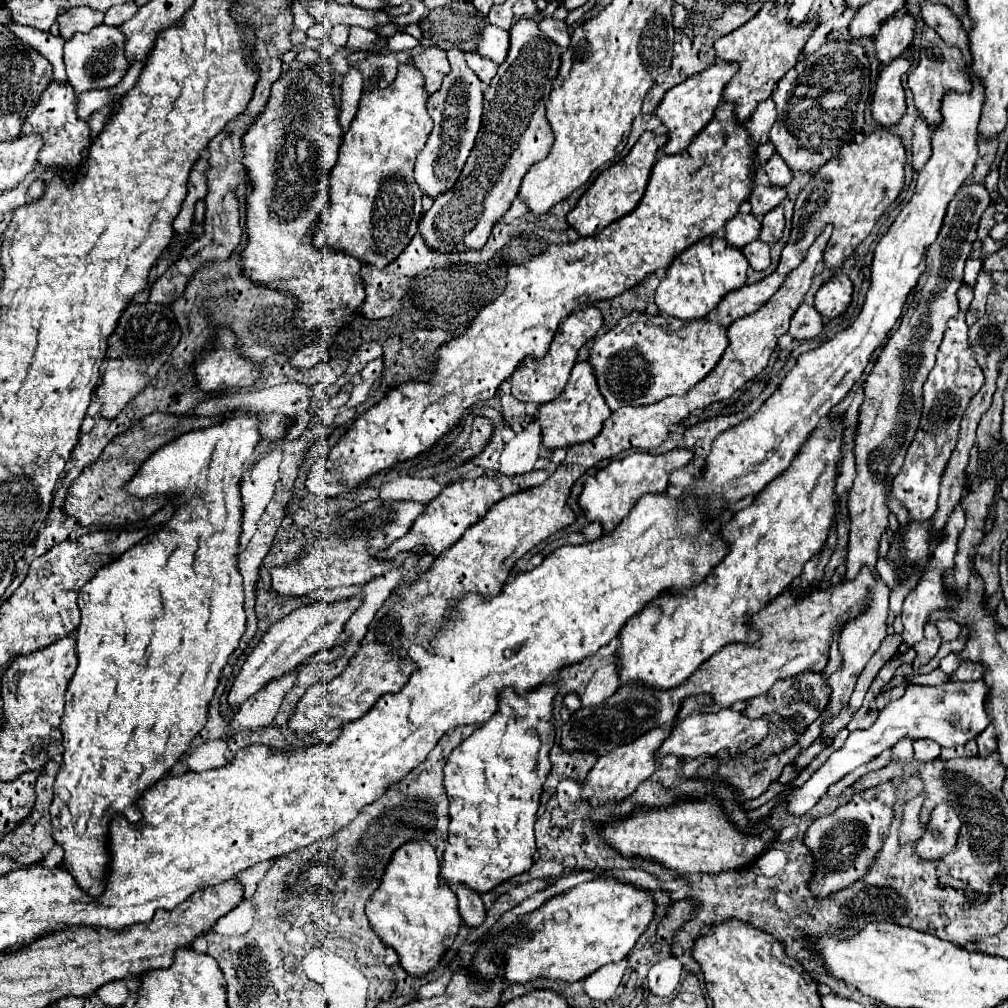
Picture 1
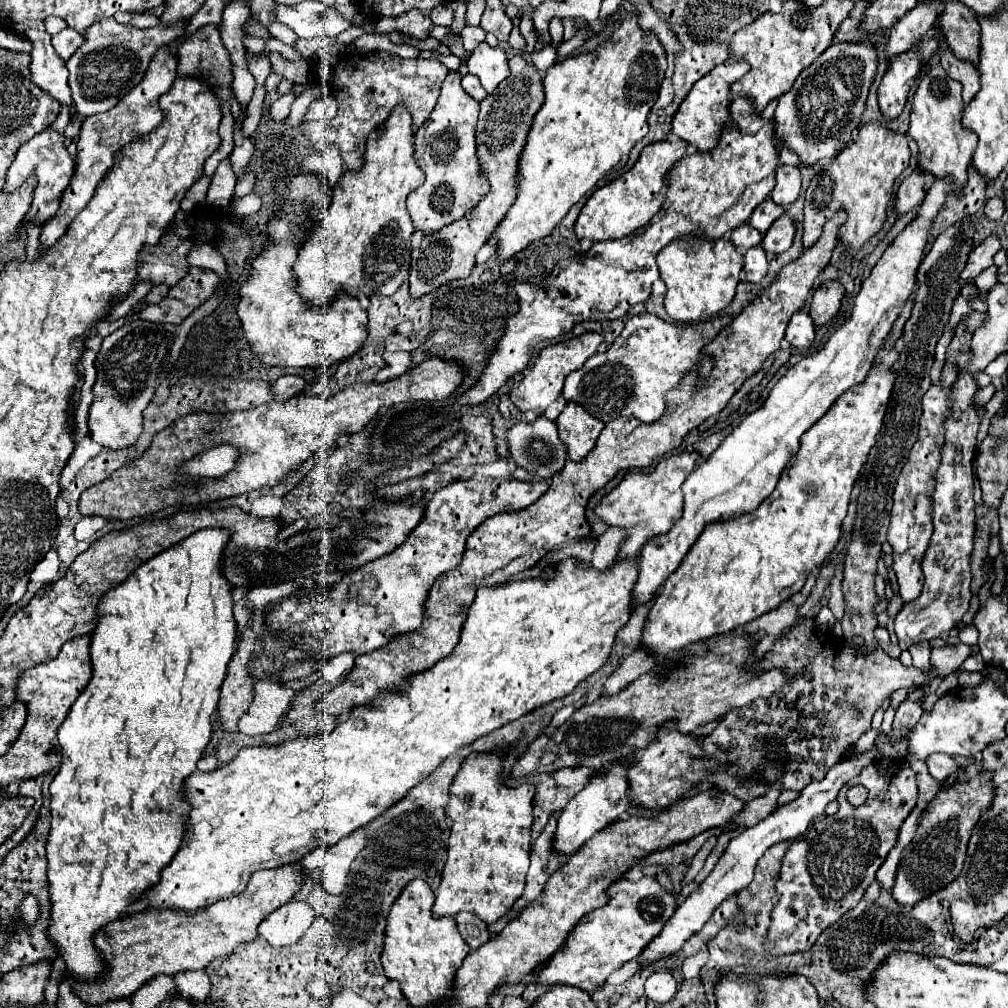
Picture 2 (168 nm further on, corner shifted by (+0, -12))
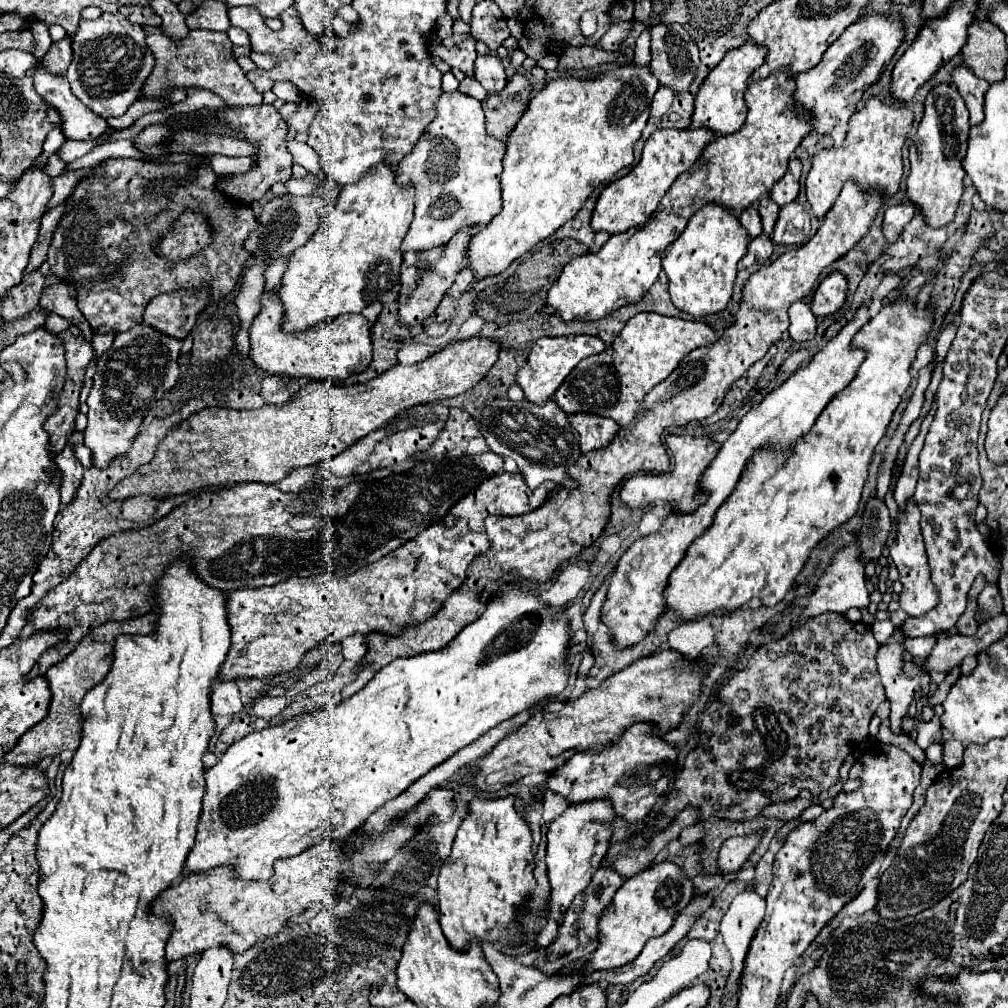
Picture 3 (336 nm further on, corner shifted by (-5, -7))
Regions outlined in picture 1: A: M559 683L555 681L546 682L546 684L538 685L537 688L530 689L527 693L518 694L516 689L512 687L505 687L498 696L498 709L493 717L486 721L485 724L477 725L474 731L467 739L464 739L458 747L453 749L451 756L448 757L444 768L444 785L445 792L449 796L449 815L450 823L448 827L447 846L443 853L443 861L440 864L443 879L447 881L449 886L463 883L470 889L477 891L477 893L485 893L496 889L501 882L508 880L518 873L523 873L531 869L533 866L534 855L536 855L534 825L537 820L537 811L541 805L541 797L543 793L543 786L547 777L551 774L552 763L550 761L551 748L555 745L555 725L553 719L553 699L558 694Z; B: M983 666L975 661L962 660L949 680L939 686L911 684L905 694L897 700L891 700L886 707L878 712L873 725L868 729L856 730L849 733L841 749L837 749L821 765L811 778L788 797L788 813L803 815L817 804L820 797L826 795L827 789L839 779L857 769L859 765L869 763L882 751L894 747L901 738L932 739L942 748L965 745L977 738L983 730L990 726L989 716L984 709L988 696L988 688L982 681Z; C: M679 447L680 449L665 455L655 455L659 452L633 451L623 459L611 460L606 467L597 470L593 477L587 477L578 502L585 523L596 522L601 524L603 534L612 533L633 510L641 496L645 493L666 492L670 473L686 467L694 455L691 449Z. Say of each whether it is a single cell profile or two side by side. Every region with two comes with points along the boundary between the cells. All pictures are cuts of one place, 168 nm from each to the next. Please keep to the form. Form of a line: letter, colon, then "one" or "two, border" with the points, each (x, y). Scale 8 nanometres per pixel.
A: one
B: two, border (981, 679), (968, 681), (949, 680)
C: one

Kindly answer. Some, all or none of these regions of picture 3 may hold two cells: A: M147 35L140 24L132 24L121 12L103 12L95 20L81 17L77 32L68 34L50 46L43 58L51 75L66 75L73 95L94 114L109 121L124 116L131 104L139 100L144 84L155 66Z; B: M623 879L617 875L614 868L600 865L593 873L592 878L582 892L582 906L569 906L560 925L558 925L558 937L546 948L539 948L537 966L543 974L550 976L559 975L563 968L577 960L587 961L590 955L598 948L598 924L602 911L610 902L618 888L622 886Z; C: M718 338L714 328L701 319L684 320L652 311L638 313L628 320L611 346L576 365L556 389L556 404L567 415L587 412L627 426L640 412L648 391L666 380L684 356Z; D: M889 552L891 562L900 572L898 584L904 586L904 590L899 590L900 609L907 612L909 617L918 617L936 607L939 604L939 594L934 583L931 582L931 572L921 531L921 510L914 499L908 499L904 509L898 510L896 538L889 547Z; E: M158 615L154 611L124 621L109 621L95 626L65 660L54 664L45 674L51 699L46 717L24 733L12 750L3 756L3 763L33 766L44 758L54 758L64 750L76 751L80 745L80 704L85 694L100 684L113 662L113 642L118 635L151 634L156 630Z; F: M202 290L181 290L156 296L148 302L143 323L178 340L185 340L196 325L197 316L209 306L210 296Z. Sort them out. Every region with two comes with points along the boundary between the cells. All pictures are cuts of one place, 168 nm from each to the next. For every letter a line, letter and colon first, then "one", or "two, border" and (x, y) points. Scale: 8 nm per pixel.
A: two, border (72, 34), (72, 59), (68, 64), (65, 74)
B: one
C: one
D: one
E: one
F: one

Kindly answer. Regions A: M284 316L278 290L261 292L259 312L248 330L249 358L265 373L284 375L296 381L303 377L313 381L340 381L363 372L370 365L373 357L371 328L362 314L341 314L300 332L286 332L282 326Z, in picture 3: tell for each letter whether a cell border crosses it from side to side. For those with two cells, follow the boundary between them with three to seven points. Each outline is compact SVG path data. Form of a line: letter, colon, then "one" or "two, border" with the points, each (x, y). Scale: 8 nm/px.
A: one

